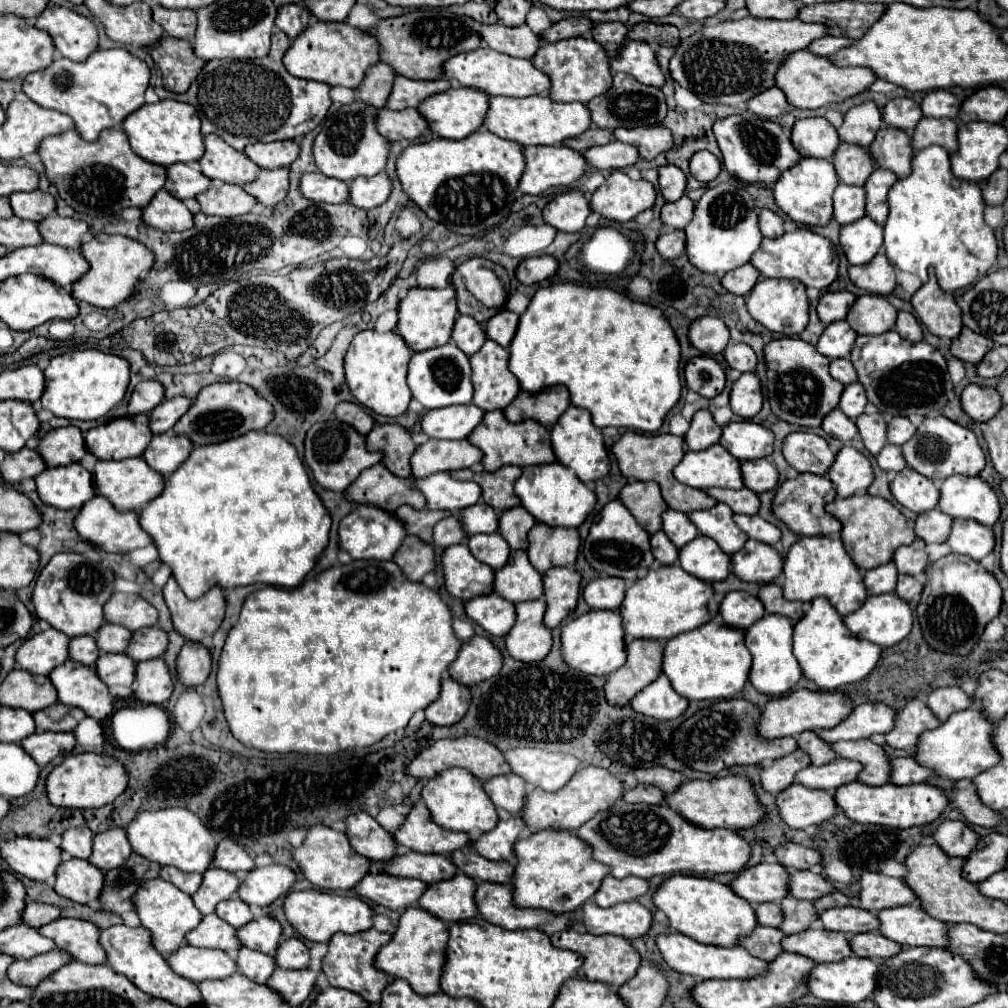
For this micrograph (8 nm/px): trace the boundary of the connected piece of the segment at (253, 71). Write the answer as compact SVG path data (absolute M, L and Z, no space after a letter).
M275 31L271 37L271 51L263 59L207 61L189 91L175 99L191 103L197 109L203 135L215 133L237 151L243 151L249 143L257 141L297 141L323 121L331 99L329 85L289 75L281 61L289 45L291 41L287 35Z

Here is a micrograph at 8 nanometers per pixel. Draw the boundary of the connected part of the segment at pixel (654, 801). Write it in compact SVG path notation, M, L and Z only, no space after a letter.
M637 785L633 789L627 789L623 795L623 801L633 801L633 803L649 803L649 805L659 805L663 803L663 791L651 785Z

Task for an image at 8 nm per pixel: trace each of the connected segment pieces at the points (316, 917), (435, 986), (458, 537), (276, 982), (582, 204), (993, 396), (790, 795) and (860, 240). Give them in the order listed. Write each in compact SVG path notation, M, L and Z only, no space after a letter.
M317 889L289 893L283 901L283 911L291 927L299 933L299 937L313 943L327 943L339 931L349 935L367 931L371 929L371 915L373 915L369 905L359 897L341 897L333 893L321 893Z
M409 907L393 933L391 941L381 947L375 957L375 967L391 977L405 979L417 995L433 995L439 991L439 967L443 965L443 943L447 943L447 927L431 915L423 915L419 907Z
M451 515L443 521L439 521L435 525L435 533L433 533L433 543L437 547L451 547L451 545L457 545L461 541L465 541L467 535L463 531L463 525L461 521L457 519L457 515Z
M275 969L273 975L267 979L267 987L273 989L275 993L279 993L281 999L289 1007L297 1007L309 997L317 975L319 973L315 973L311 969L303 969L303 971L279 971L279 969Z
M567 191L563 195L557 195L543 209L545 221L551 223L557 231L567 231L567 233L581 231L585 227L585 219L589 213L591 207L583 191Z
M967 385L961 395L963 411L973 421L989 421L1001 409L1001 397L995 387L981 387L981 385Z
M799 783L789 785L775 797L779 817L793 829L805 829L819 821L831 819L839 809L833 793L821 789L809 789Z
M869 217L841 227L841 247L851 265L863 265L879 253L883 245L883 227Z

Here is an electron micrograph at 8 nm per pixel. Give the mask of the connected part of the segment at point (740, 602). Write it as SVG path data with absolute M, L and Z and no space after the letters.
M729 591L721 603L721 617L729 627L749 629L763 615L763 603L745 591Z

